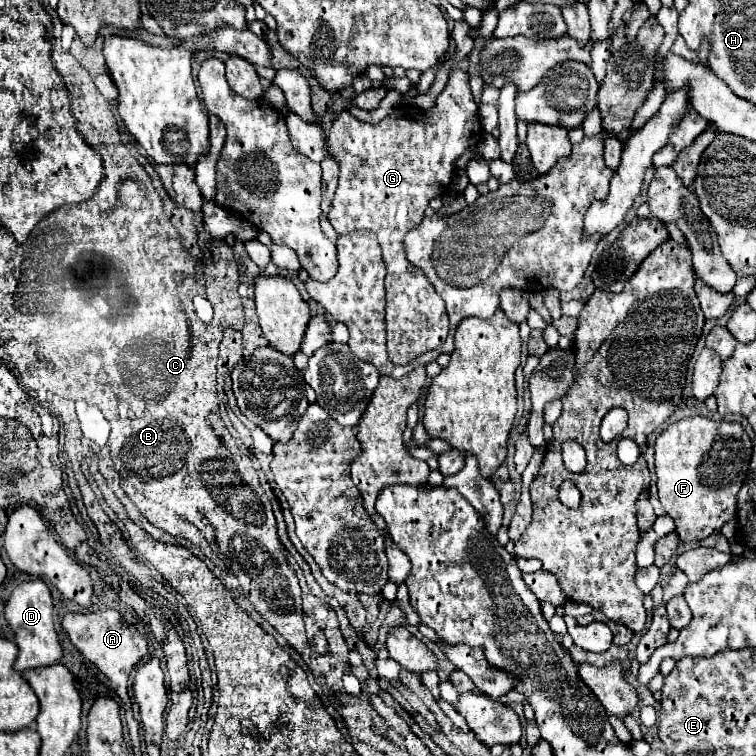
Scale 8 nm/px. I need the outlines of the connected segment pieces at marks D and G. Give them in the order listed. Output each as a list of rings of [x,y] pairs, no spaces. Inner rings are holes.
[[[34,579],[34,581],[26,581],[20,583],[6,605],[6,621],[10,623],[10,627],[16,633],[16,645],[18,645],[18,659],[14,663],[16,671],[26,671],[26,669],[34,669],[34,667],[44,667],[44,665],[54,665],[60,657],[62,657],[62,647],[58,643],[58,635],[54,629],[54,619],[52,619],[52,595],[48,585],[42,579]]]
[[[450,71],[446,89],[428,111],[418,107],[398,107],[380,123],[362,123],[350,113],[342,113],[328,131],[306,123],[290,112],[286,124],[294,149],[320,163],[332,155],[338,161],[338,189],[328,221],[338,235],[354,229],[374,231],[384,253],[386,275],[386,333],[388,355],[394,365],[406,365],[418,355],[440,347],[448,335],[448,315],[442,297],[420,269],[414,269],[402,249],[404,235],[418,227],[428,203],[442,197],[454,175],[454,161],[480,143],[482,125],[478,105],[472,99],[468,73]],[[344,143],[350,143],[344,149]]]

